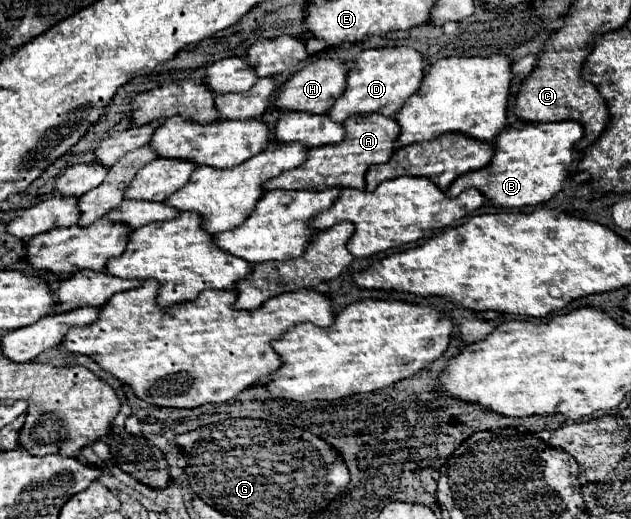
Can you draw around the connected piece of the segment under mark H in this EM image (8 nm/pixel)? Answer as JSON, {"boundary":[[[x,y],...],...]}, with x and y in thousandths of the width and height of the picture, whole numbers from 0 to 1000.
{"boundary":[[[502,114],[458,148],[436,187],[436,206],[448,214],[487,214],[487,218],[518,218],[525,198],[531,198],[550,168],[550,125],[544,114]]]}

